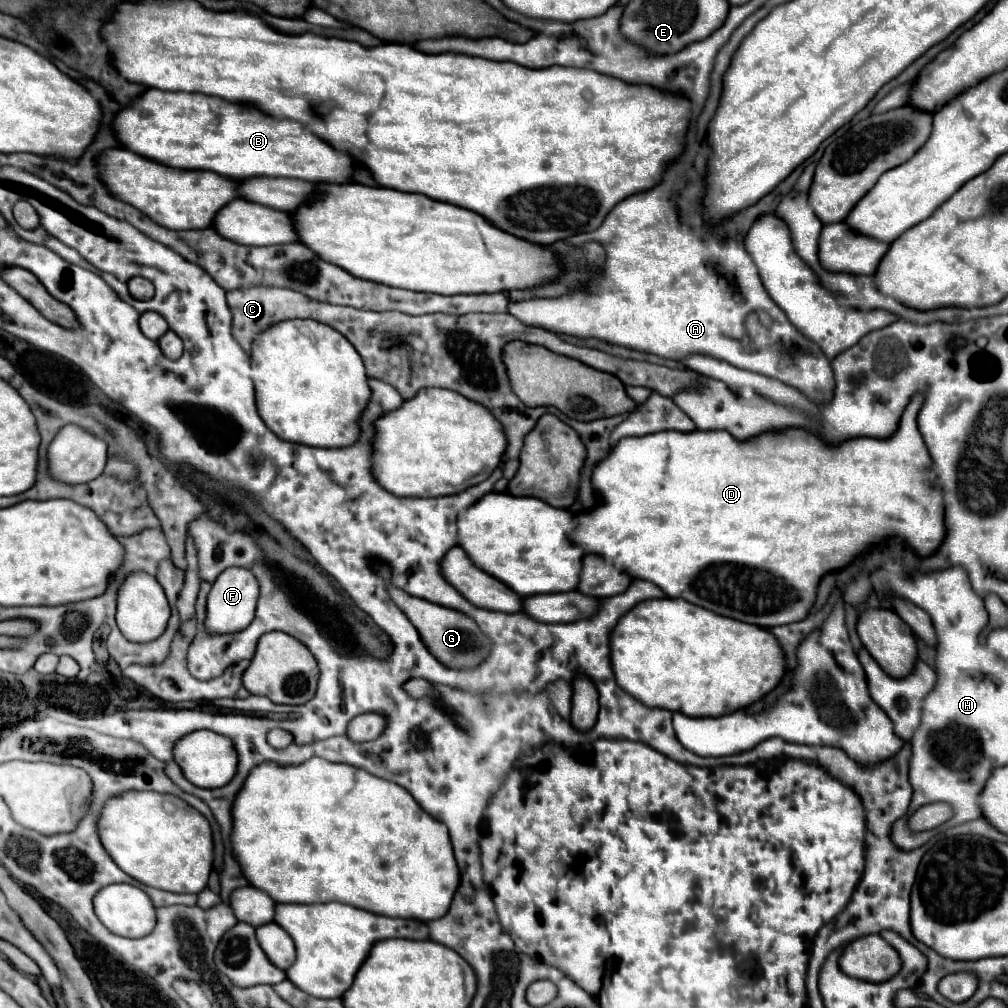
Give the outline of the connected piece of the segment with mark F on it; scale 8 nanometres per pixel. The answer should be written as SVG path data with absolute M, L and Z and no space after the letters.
M246 568L224 570L216 578L216 582L212 584L212 590L208 594L204 628L208 628L208 632L216 632L216 634L242 632L252 622L252 616L256 610L256 600L258 600L258 582L250 570L246 570Z

